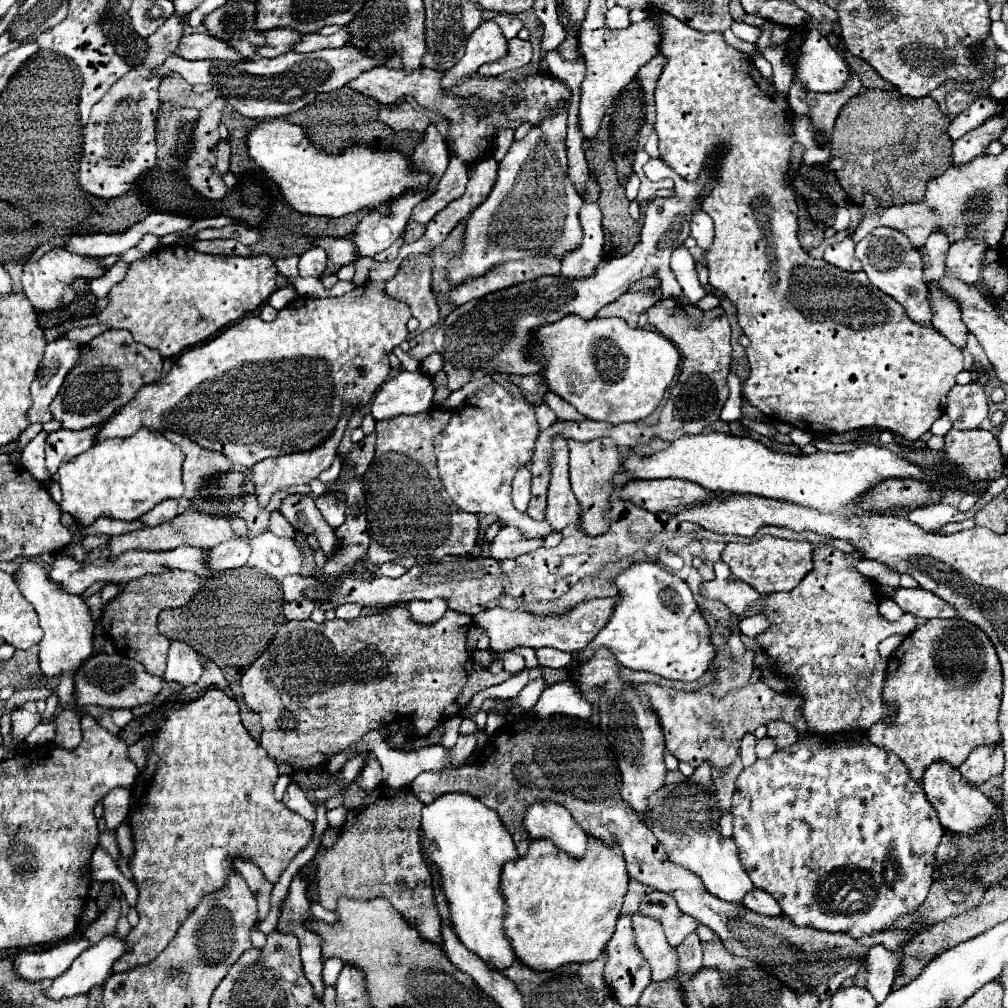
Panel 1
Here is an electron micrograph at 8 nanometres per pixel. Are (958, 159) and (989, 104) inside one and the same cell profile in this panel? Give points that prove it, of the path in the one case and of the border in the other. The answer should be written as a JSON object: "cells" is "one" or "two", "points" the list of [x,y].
{"cells":"two","points":[[954,141],[962,138],[967,132],[978,128],[981,124],[988,122],[992,117],[999,114]]}

